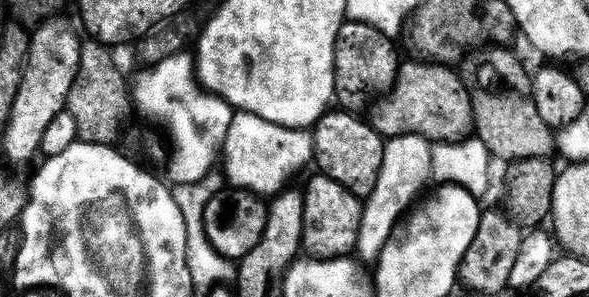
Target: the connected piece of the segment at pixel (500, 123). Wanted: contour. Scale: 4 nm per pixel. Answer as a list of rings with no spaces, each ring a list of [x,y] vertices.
[[[491,46],[472,49],[464,58],[467,64],[467,76],[463,79],[463,85],[468,90],[473,106],[473,125],[476,137],[485,142],[485,146],[491,152],[494,159],[505,160],[507,164],[514,162],[526,162],[537,159],[539,146],[545,148],[550,155],[555,148],[555,136],[553,130],[541,118],[537,111],[536,103],[531,98],[532,84],[530,71],[526,70],[522,62],[505,46]]]

